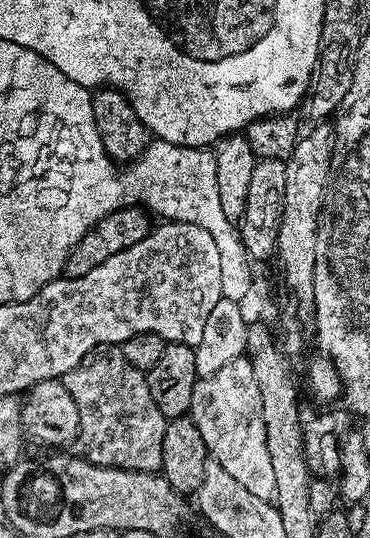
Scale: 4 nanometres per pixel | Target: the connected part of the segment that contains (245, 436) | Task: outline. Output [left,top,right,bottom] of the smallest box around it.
[189,355,275,500]

